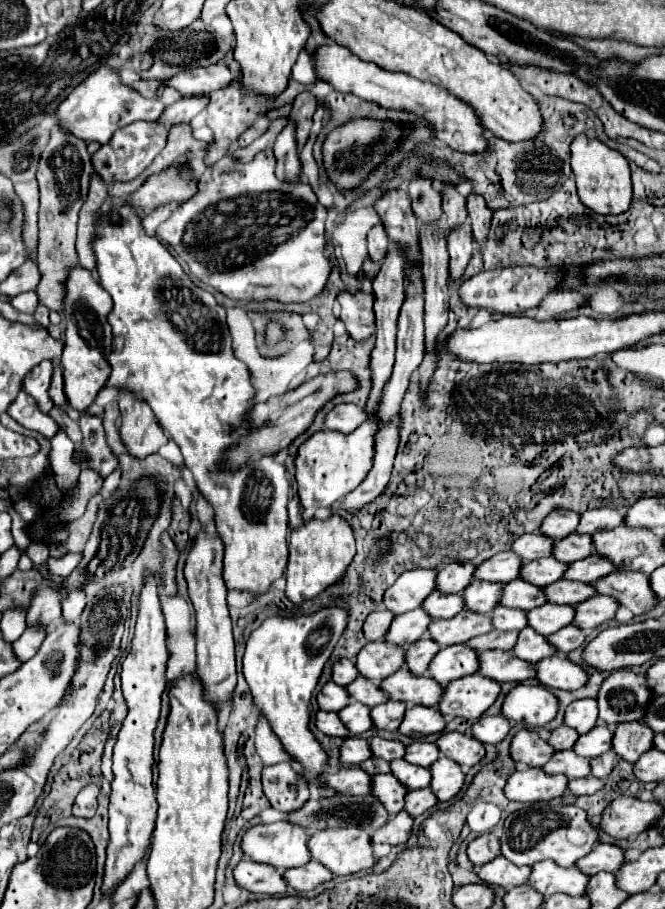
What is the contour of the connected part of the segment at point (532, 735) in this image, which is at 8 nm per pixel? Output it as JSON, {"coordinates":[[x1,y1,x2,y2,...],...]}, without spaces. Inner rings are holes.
{"coordinates":[[528,729,518,731,510,745,512,761,528,767,544,767,552,755,554,749,548,747,548,741,544,741,536,731]]}

